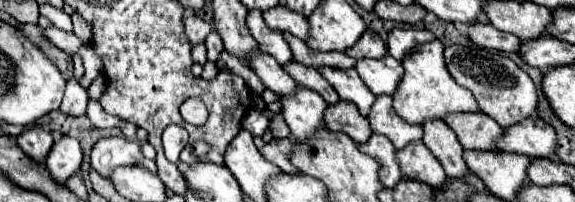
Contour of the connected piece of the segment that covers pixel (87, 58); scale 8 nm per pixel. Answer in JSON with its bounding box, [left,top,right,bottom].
[76,45,103,89]

